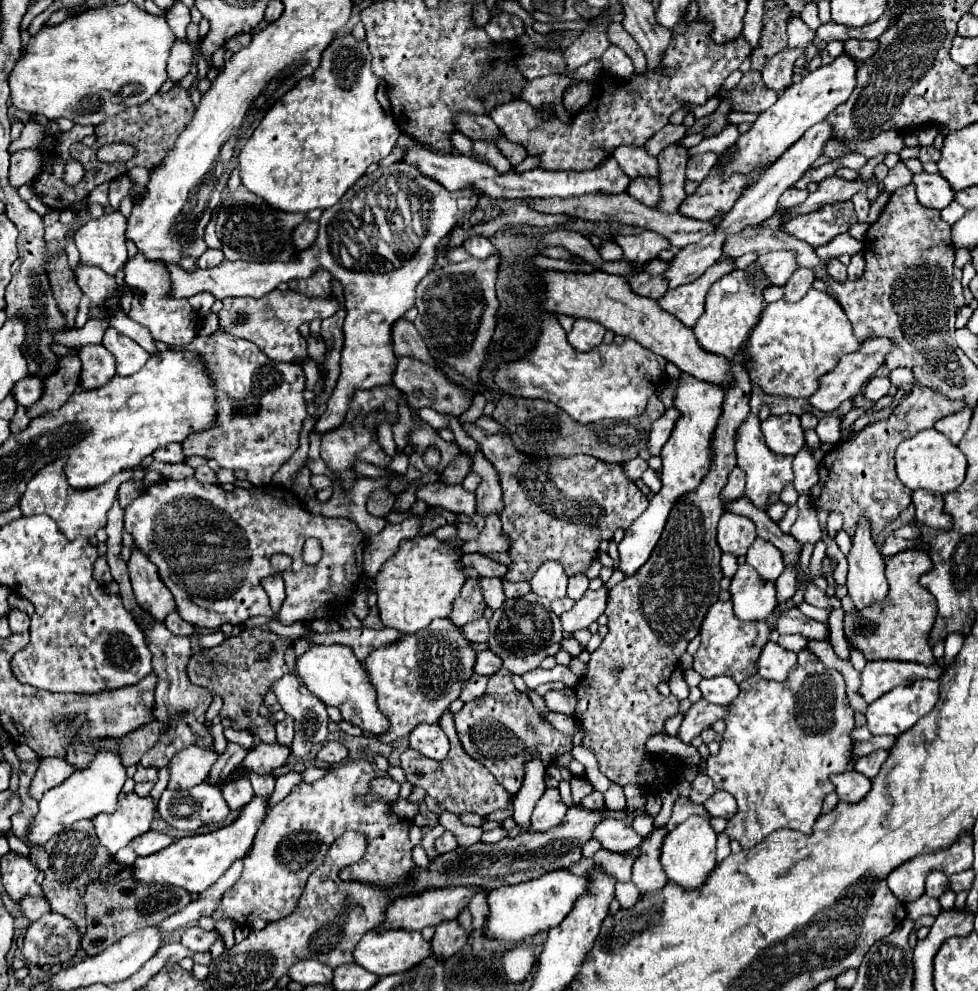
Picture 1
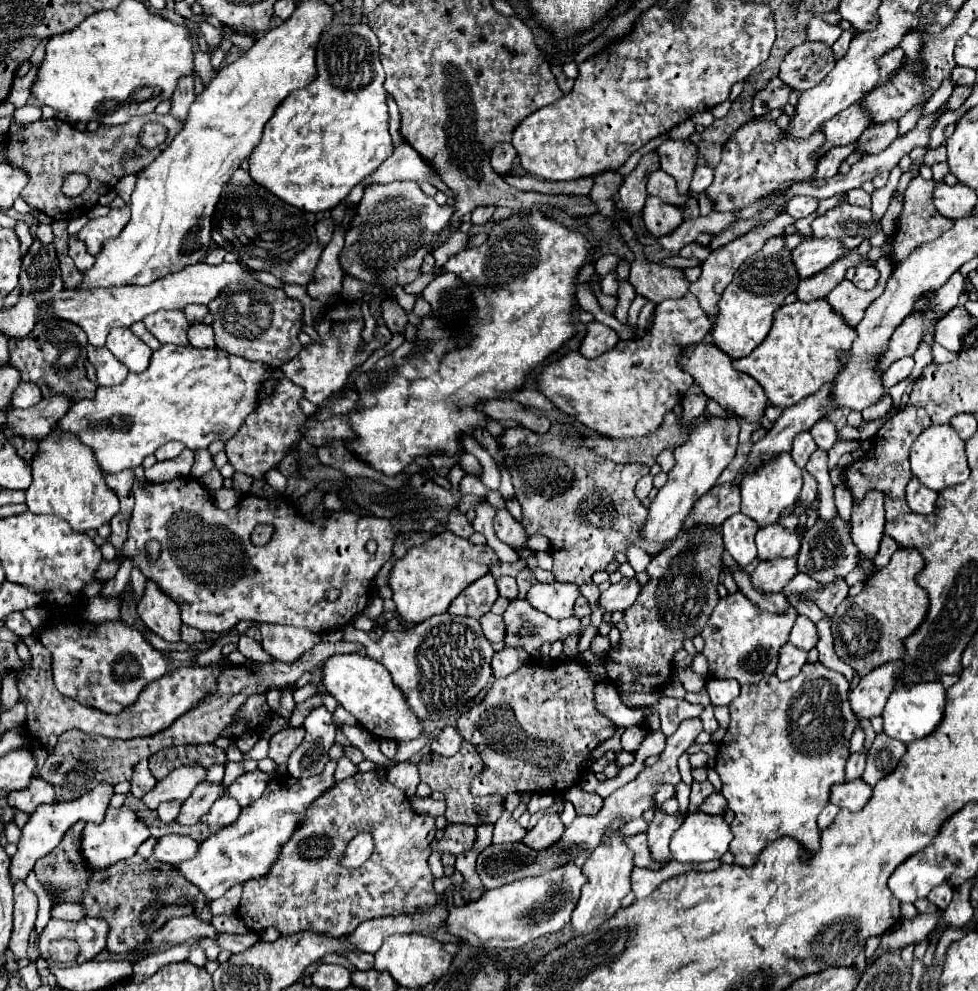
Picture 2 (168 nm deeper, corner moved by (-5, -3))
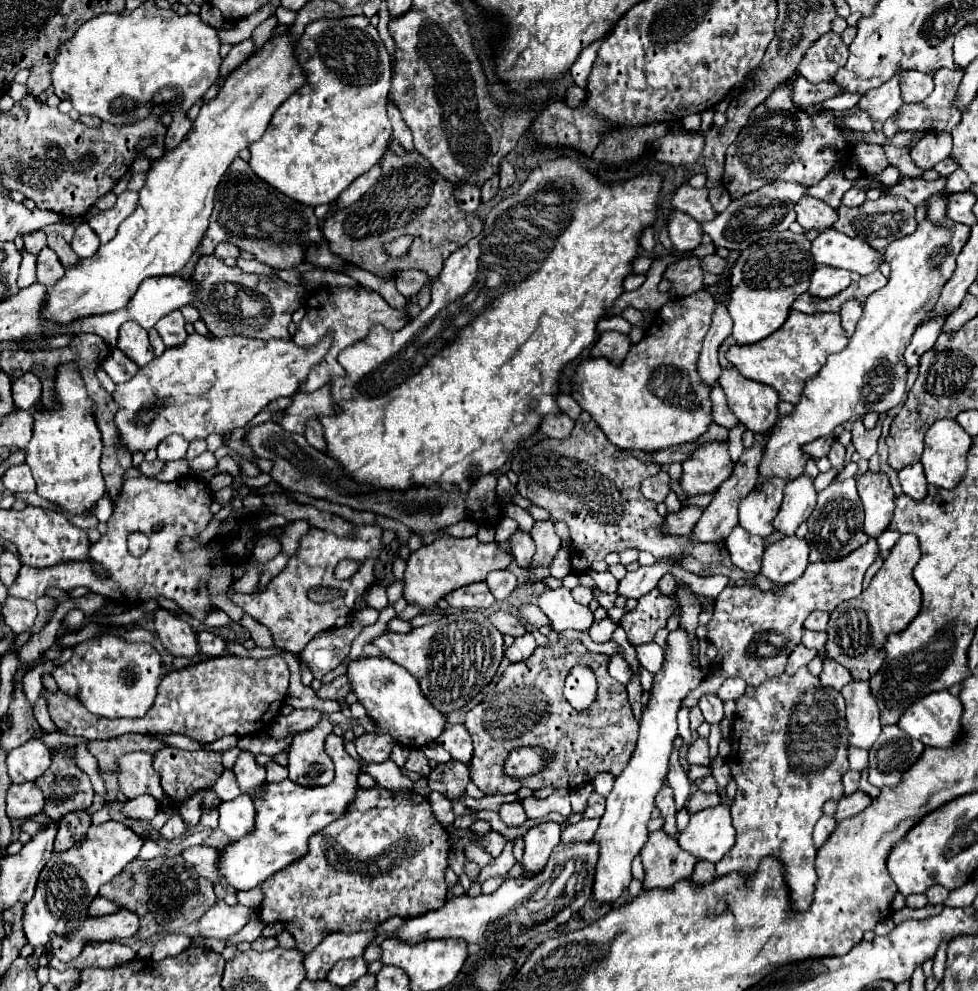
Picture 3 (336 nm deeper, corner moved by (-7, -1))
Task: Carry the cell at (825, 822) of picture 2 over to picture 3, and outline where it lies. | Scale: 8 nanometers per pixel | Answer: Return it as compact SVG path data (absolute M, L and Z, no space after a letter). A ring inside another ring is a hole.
M821 817L817 821L815 831L813 831L813 843L815 843L817 849L829 839L829 835L833 833L833 829L835 829L835 819L833 817Z

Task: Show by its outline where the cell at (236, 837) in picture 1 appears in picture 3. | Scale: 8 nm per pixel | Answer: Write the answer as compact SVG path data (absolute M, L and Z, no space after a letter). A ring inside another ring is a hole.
M333 733L327 735L325 739L325 751L335 763L335 779L327 787L303 789L291 781L283 781L283 783L267 785L267 795L255 799L255 809L257 809L255 831L251 831L247 837L231 843L221 851L217 869L225 885L231 885L233 889L239 891L247 891L261 885L277 871L289 867L291 863L307 855L309 837L319 833L329 823L333 823L335 819L347 813L359 789L357 785L357 777L361 773L359 761L347 755L343 747L343 739Z

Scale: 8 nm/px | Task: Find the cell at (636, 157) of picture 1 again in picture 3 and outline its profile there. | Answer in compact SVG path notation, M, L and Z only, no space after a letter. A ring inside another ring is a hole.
M683 183L675 189L671 203L675 209L687 213L697 223L705 223L705 221L711 221L717 217L717 213L713 211L713 207L707 199L707 189L693 189L689 183Z

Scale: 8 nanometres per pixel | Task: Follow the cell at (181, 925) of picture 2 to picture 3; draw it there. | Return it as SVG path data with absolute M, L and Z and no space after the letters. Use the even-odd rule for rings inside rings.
M217 901L195 925L201 929L201 937L219 937L227 939L239 933L251 917L251 909L243 905L229 907L225 901Z

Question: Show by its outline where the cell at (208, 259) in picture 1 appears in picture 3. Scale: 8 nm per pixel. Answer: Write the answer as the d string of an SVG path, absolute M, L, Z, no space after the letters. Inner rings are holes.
M219 243L217 249L215 249L215 257L219 257L219 259L227 259L227 257L237 259L239 255L241 255L241 251L231 243Z

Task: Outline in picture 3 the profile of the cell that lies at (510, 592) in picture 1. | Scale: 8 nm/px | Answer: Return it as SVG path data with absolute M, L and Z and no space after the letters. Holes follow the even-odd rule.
M507 569L505 571L495 571L495 573L487 575L485 583L487 583L489 591L493 593L493 597L497 601L505 601L515 591L515 587L517 587L515 575L511 571L507 571Z

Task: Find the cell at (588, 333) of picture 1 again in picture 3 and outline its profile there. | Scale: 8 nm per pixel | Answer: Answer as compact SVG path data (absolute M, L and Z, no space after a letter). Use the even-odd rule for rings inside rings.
M607 331L607 333L601 333L599 341L591 347L591 357L605 357L613 365L621 365L629 347L631 347L631 341L627 335Z

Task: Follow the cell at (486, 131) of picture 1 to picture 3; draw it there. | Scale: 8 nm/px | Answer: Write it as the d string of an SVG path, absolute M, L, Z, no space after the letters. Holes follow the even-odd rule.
M501 161L499 177L501 177L501 183L499 183L501 189L507 189L509 185L513 185L513 181L515 181L515 171L513 171L513 165L511 165L509 161Z

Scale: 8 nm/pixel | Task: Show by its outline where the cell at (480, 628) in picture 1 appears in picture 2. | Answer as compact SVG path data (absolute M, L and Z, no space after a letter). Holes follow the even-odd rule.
M487 613L479 619L481 627L483 627L483 635L489 639L489 643L499 643L503 641L505 637L505 623L503 623L503 617L501 615L493 615L493 613Z

